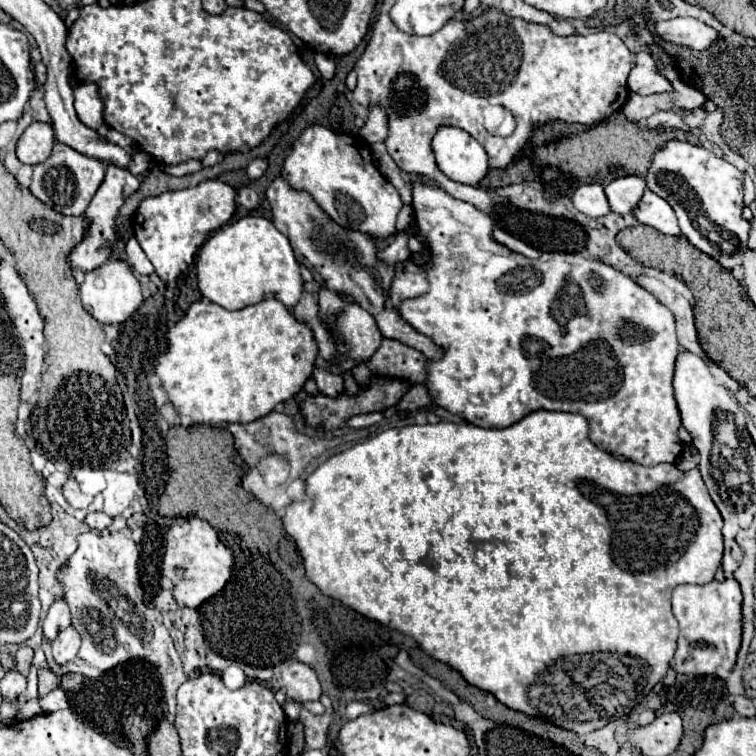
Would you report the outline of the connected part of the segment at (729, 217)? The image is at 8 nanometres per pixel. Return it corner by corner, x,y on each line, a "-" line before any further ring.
668,140
654,152
644,180
648,190
672,206
680,232
690,244
718,260
728,270
742,264
742,254
748,248
750,222
742,218
744,176
736,166
702,146
694,146
686,140

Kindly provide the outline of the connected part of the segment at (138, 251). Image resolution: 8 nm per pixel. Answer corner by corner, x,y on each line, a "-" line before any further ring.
134,236
126,242
126,256
128,256
128,262
132,264
132,268
134,268
138,274
144,274
144,276
154,274
154,266
152,266
150,260
146,258
144,250
140,248
140,244
136,242

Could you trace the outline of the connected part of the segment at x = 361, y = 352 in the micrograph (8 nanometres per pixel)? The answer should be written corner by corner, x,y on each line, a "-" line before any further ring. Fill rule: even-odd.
326,288
320,290
320,302
318,304
320,304
320,320
322,320
324,328
328,330
330,340
336,346
336,360
338,360
338,362
320,360
318,368
324,368
326,372
342,376
344,372
352,370
354,366
368,362
374,356
374,352
380,348
380,342
382,342
382,334
378,332
378,326
376,326
372,314
354,302
342,300
338,294
334,294

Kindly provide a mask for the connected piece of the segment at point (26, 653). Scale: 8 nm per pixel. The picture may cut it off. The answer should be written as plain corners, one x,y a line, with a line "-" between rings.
20,646
18,652
16,652
16,670
18,670
20,674
28,676
32,658
34,658
34,650
32,650
30,646

